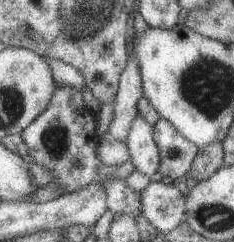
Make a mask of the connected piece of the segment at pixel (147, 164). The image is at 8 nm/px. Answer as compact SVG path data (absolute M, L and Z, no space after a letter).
M136 110L134 120L130 122L125 144L130 163L136 171L151 177L159 166L159 151L153 140L153 126L148 124Z

